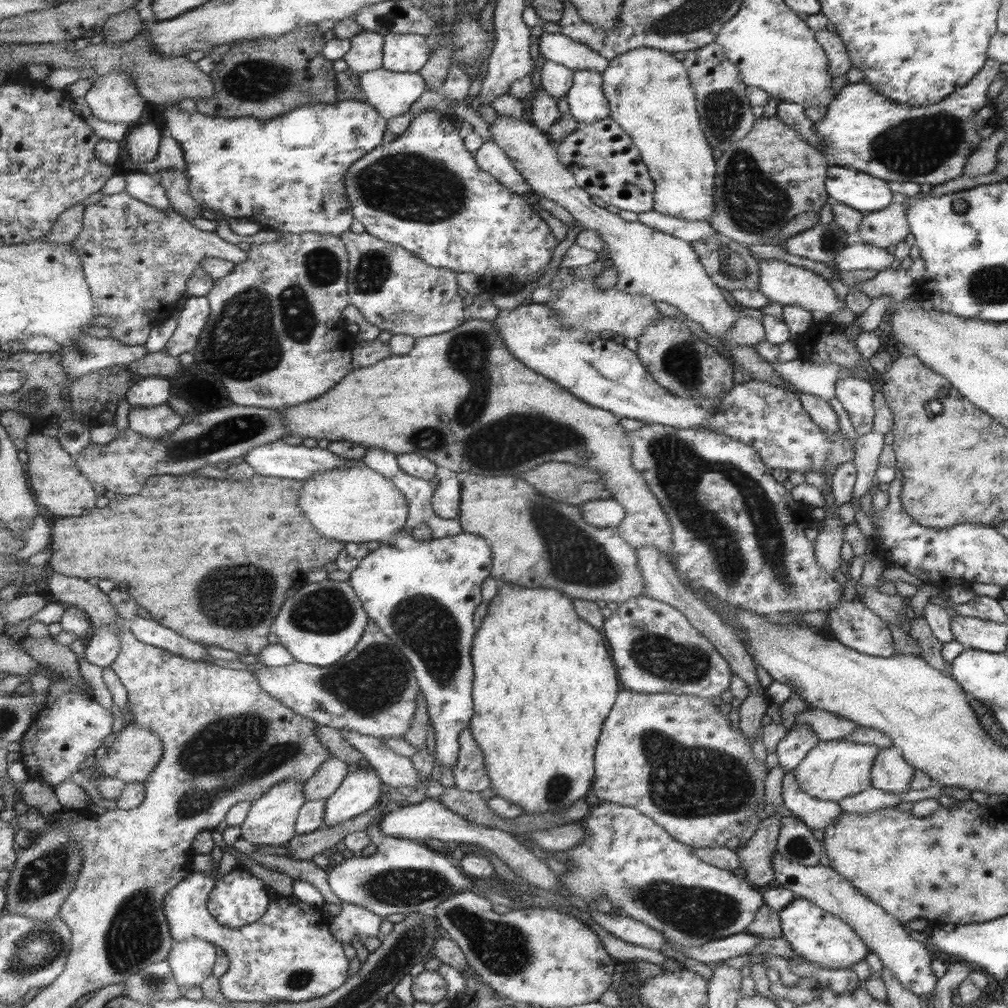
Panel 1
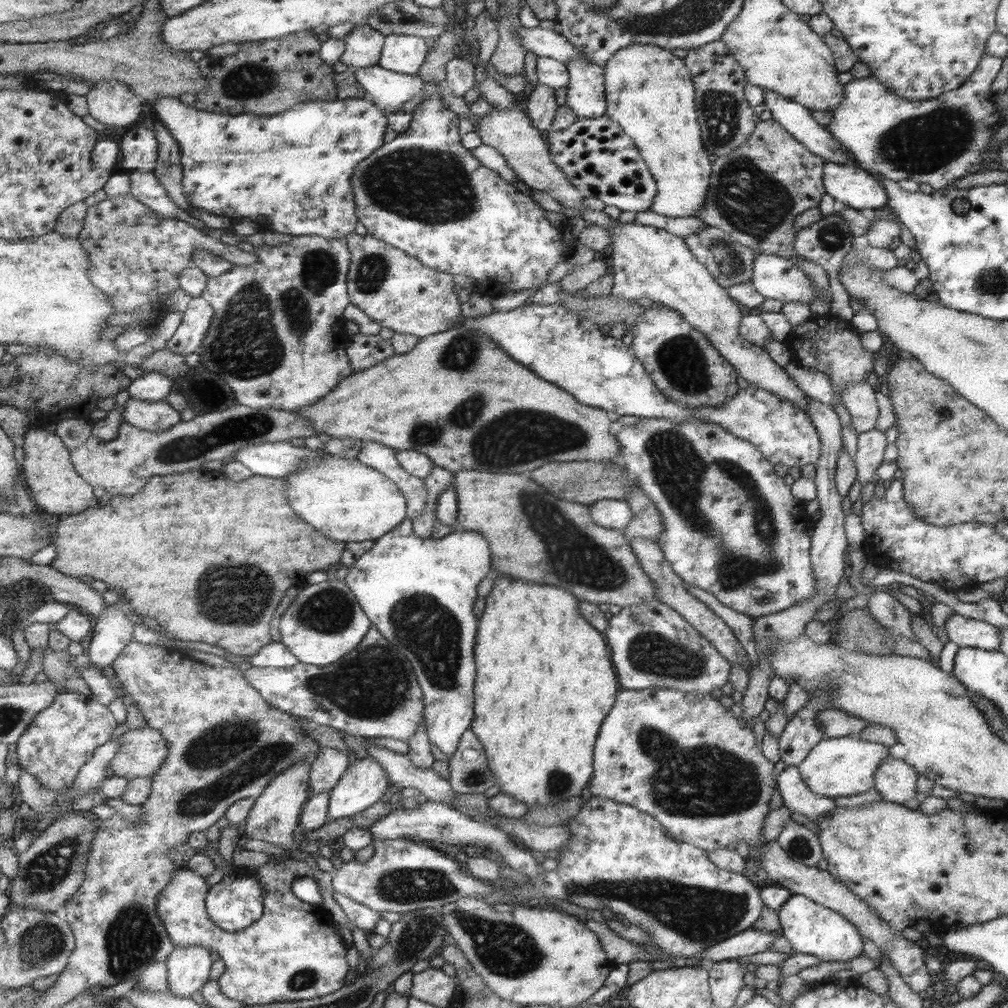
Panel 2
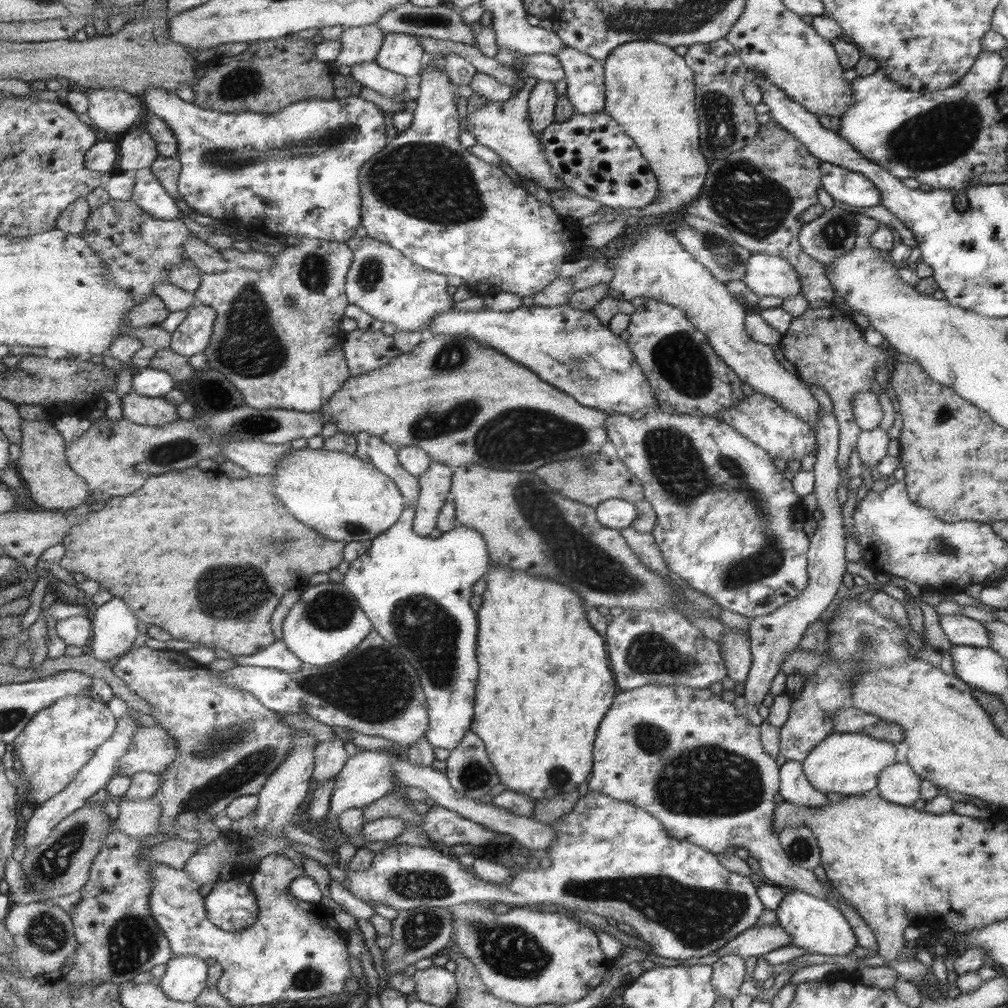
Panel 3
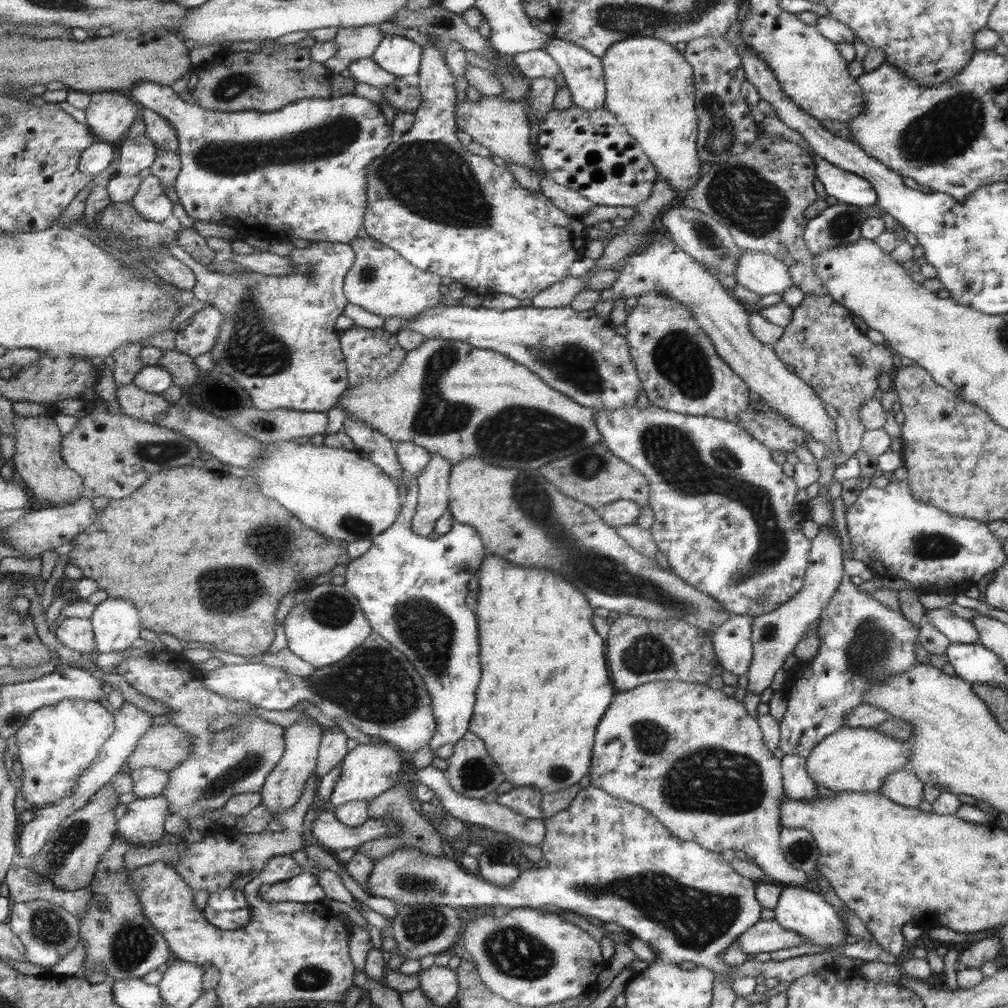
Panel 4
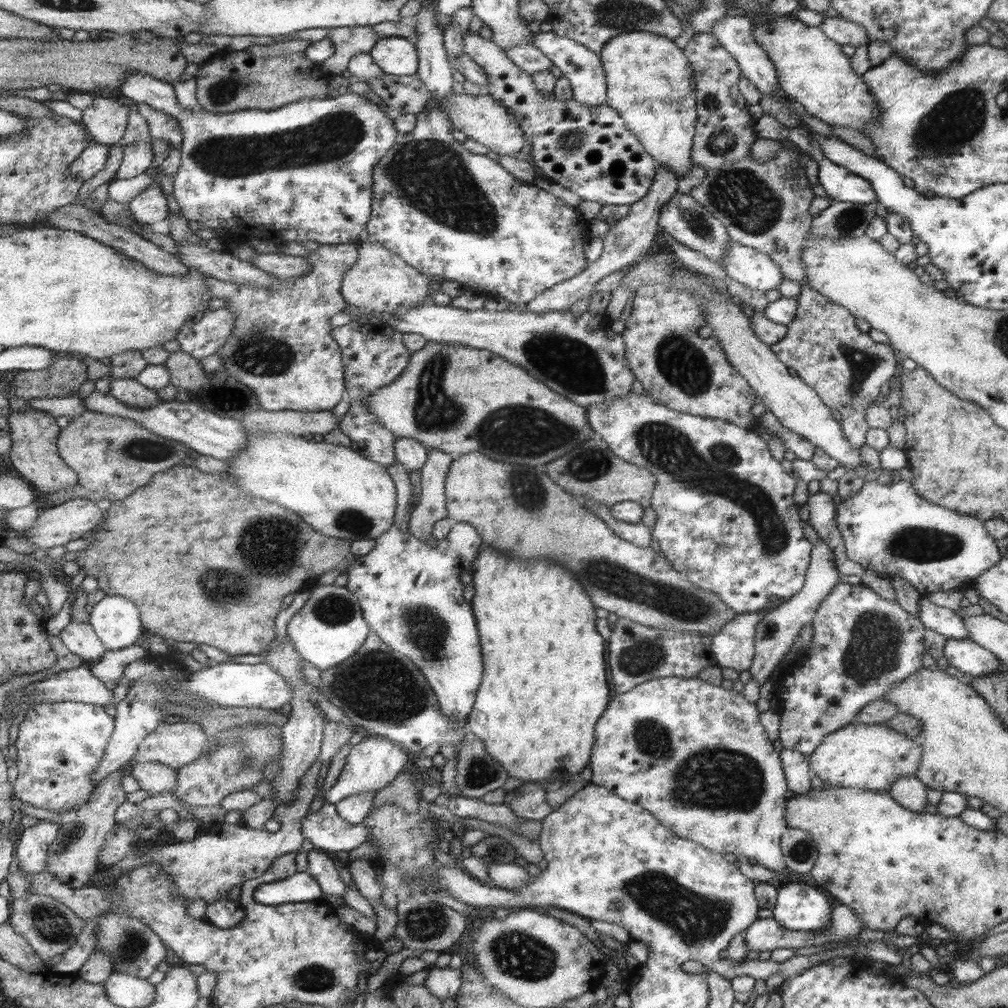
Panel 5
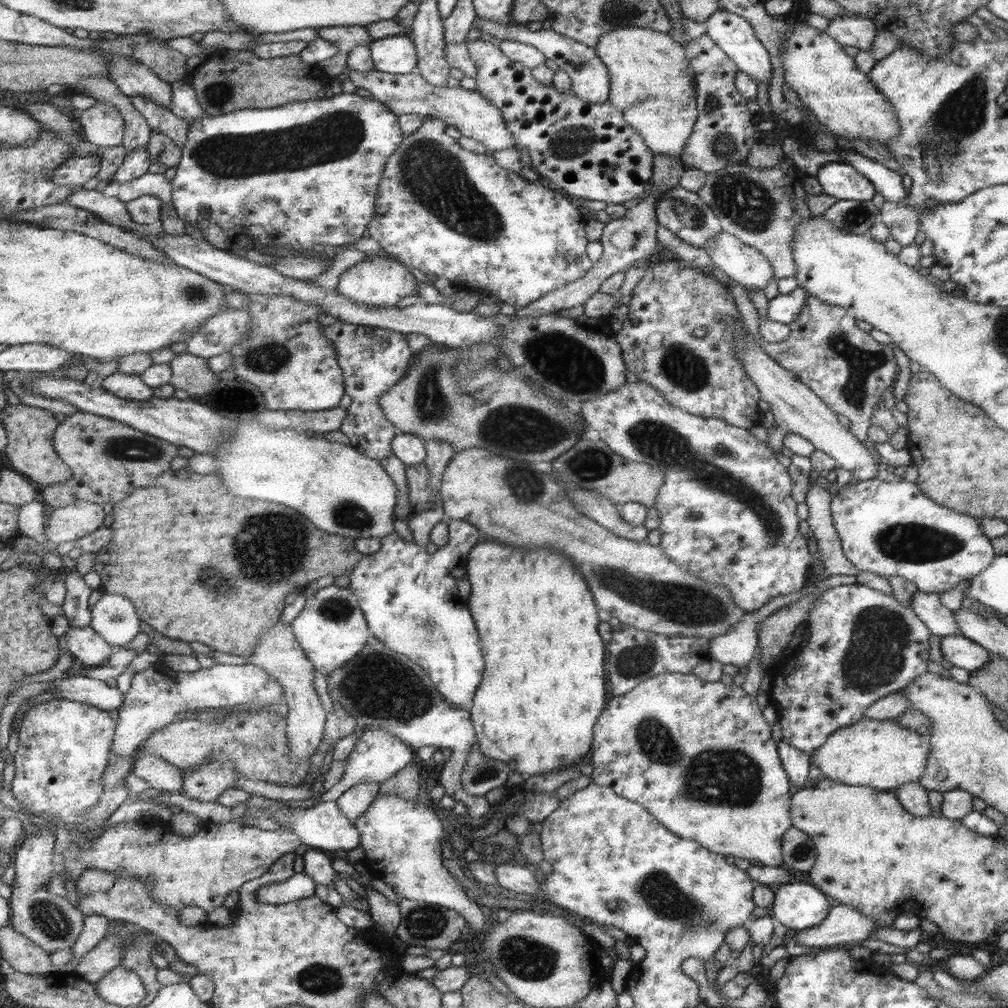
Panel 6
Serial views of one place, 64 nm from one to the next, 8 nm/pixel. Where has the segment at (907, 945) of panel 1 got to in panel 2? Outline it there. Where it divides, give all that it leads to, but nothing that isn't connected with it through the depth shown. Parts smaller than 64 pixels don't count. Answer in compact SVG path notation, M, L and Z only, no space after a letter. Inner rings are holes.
M621 690L621 694L617 694L613 710L609 710L607 718L601 722L601 730L593 748L593 778L589 782L589 792L593 796L609 798L617 804L629 804L637 810L647 812L665 830L669 830L669 834L677 842L693 844L705 852L715 852L721 848L729 848L729 844L745 842L759 852L759 862L771 882L787 888L791 896L805 896L815 904L827 906L847 918L863 936L875 942L881 954L889 958L893 968L897 968L897 972L901 974L905 984L911 986L913 992L919 994L927 986L931 986L929 972L923 964L923 956L929 950L921 950L913 942L905 940L901 932L893 932L869 906L849 894L849 890L841 882L837 882L827 870L819 872L815 866L809 868L793 862L777 840L771 844L761 844L761 832L769 816L767 812L773 788L773 764L755 746L751 726L733 718L729 708L723 708L719 700L713 700L711 694L697 694L697 690Z

